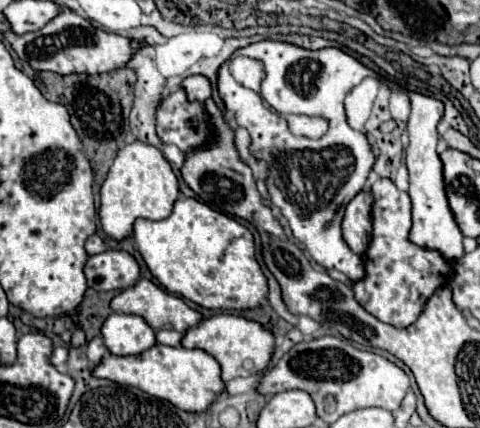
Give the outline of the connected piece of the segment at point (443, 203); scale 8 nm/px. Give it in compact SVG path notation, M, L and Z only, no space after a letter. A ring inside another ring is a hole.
M410 93L410 105L411 112L406 123L409 143L404 151L404 162L409 173L408 195L412 205L410 241L422 249L440 251L442 257L446 257L450 263L454 263L464 255L462 233L448 207L448 199L444 193L444 181L442 181L442 161L436 153L436 143L438 143L436 125L442 119L444 105L442 105L442 101L420 95L420 93Z

